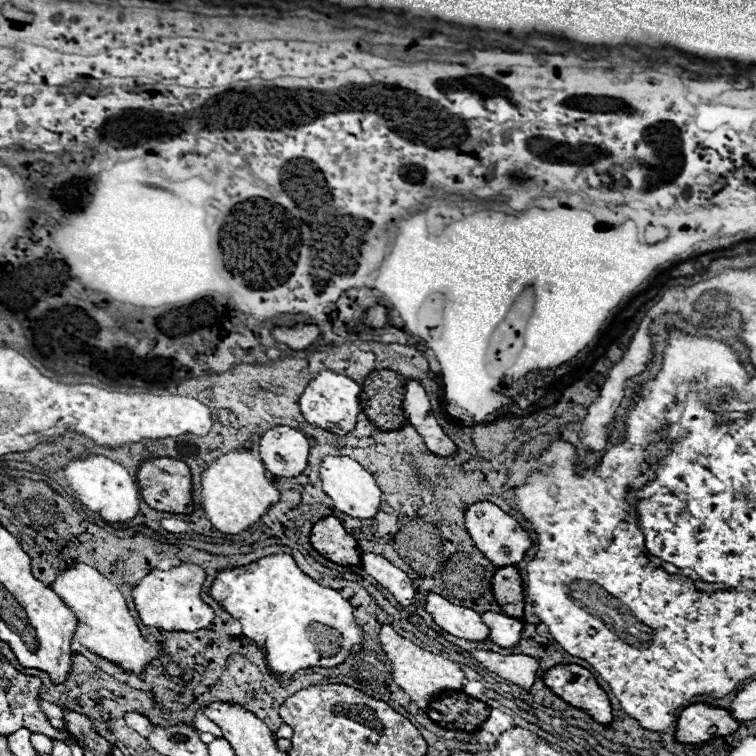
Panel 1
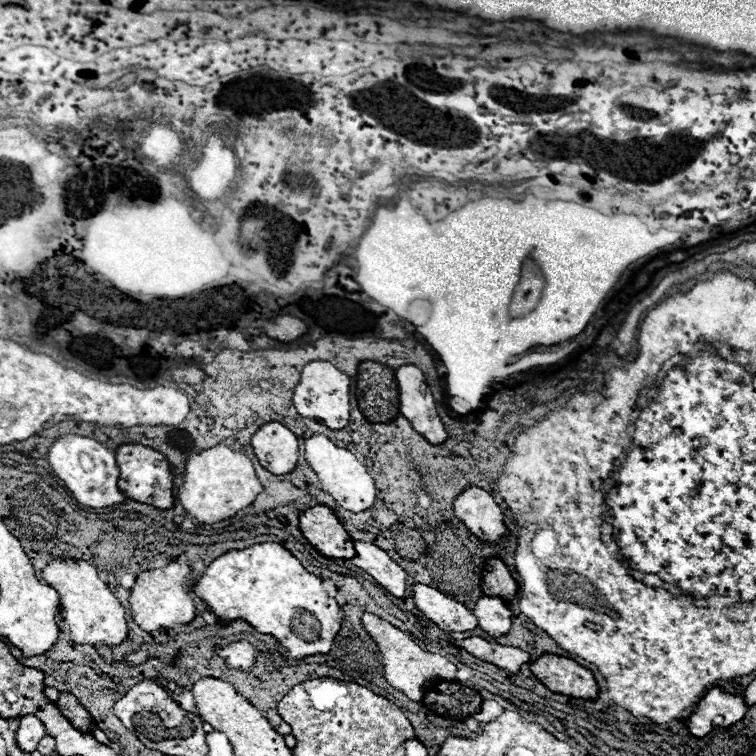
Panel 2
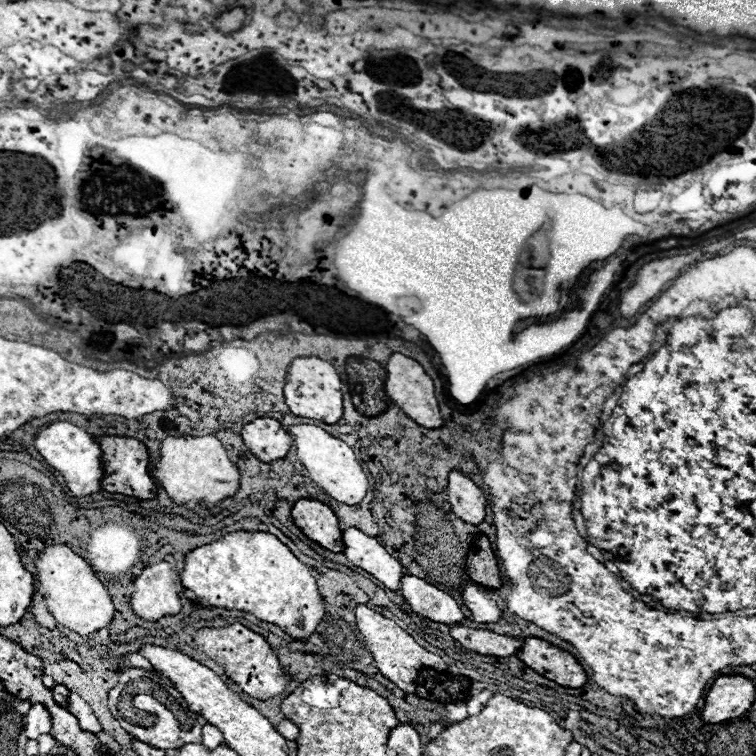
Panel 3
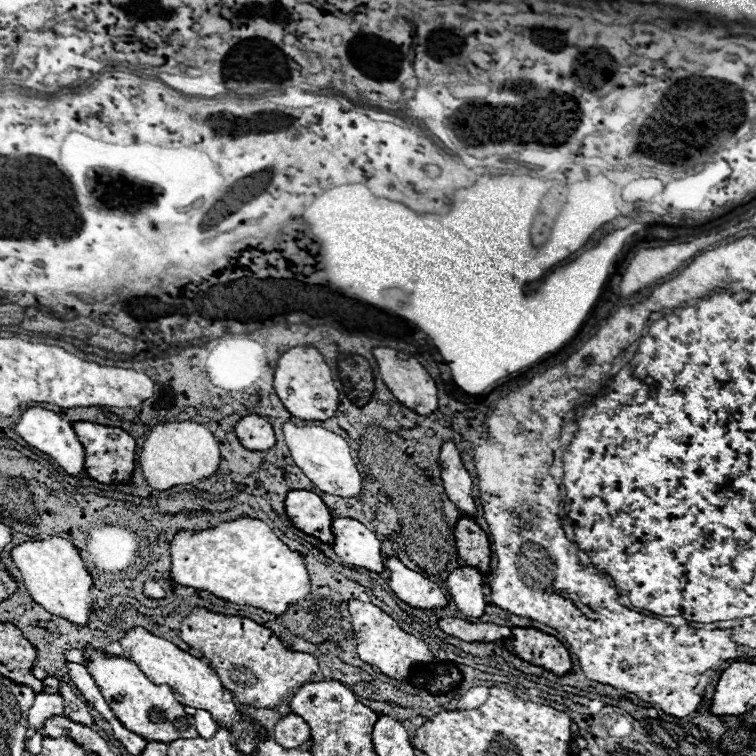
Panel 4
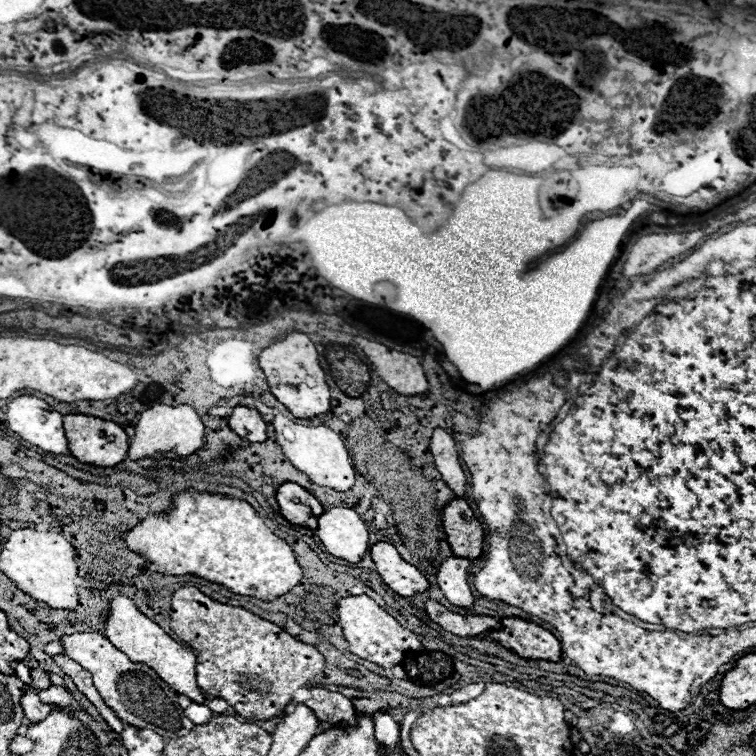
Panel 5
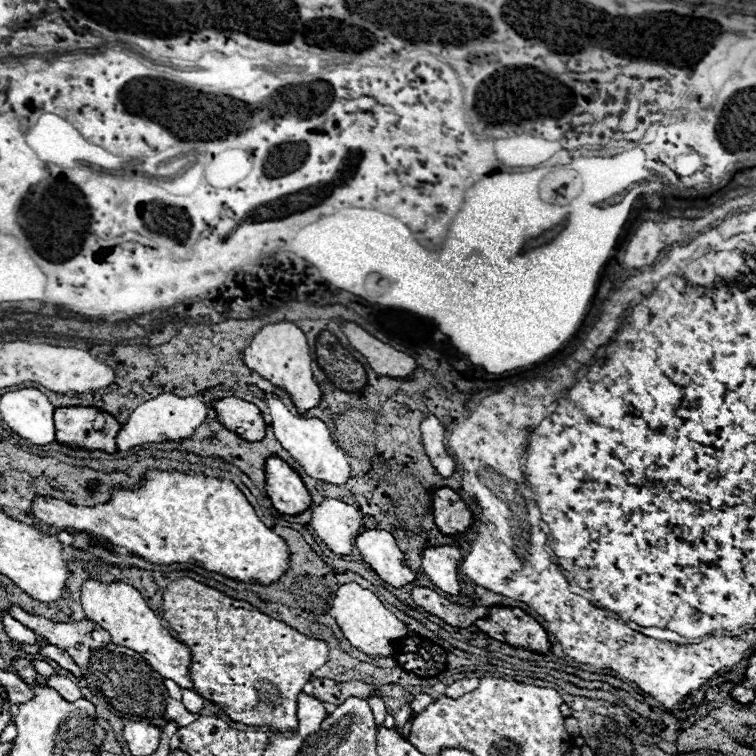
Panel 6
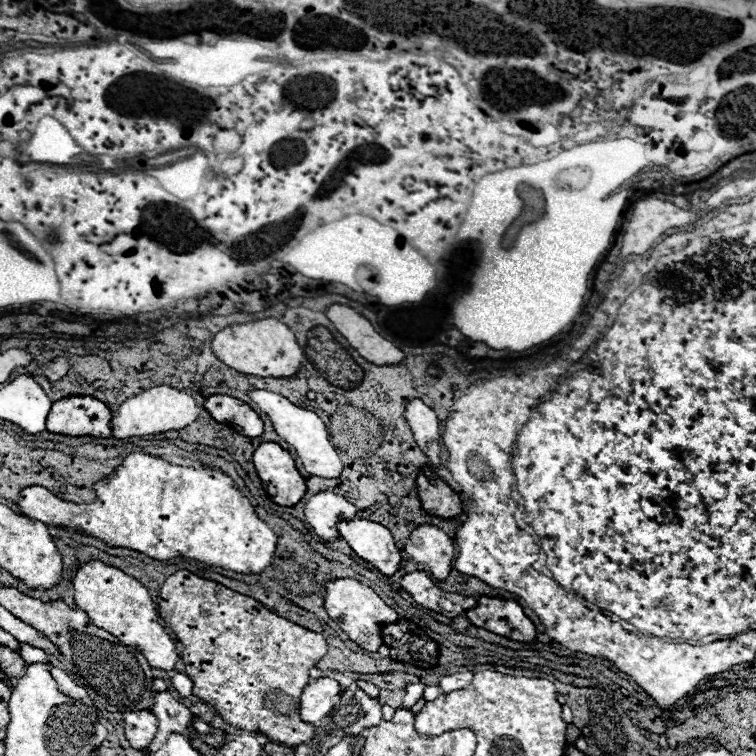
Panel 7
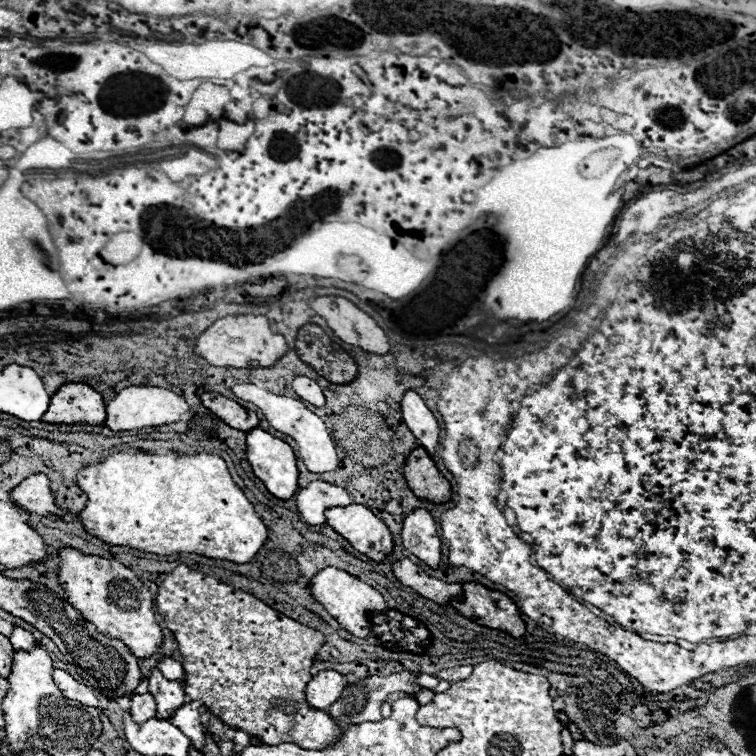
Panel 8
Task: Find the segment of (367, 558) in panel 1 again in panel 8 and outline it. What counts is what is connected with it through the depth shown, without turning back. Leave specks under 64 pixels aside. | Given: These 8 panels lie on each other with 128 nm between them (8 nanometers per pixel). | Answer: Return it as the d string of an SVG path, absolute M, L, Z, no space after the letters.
M312 480L308 486L298 488L298 492L294 494L294 500L296 500L296 508L302 522L312 526L326 524L324 510L328 506L350 504L350 496L344 488L324 480Z

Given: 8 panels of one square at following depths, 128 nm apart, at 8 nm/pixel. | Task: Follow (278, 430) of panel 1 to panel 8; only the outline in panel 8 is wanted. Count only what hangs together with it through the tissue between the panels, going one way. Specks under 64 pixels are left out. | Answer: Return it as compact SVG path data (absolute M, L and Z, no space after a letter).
M204 392L202 394L202 406L206 406L210 412L214 412L218 418L222 418L228 426L248 432L258 426L256 412L242 408L238 402L218 394L218 392Z

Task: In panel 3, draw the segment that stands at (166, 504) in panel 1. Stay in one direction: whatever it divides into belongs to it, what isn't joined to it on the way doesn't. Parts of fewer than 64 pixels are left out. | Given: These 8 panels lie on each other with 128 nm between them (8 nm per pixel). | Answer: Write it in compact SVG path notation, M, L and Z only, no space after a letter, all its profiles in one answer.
M102 436L94 438L104 452L104 490L120 492L140 500L152 500L158 494L156 482L148 472L148 450L142 442L128 436Z

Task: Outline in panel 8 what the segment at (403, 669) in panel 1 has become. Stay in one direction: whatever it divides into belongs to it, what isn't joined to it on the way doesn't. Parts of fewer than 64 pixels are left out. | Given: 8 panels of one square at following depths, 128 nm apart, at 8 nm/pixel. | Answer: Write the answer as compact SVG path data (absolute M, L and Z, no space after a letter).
M332 566L322 568L316 576L312 576L310 592L312 592L314 600L318 600L328 610L328 614L340 622L340 626L344 630L348 630L348 632L352 632L354 636L360 636L360 638L368 638L372 634L368 616L372 612L388 610L388 606L386 606L386 602L384 602L380 592L376 592L372 586L368 586L362 580L358 580L356 576L348 574L346 570L332 568Z

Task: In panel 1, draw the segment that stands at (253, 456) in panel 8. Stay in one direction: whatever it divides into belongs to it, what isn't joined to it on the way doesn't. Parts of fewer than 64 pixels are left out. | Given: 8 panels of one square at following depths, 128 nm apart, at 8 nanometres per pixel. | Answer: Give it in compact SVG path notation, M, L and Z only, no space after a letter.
M334 516L320 518L320 522L312 526L310 542L318 554L340 566L360 566L362 550L358 542L344 530L342 522Z

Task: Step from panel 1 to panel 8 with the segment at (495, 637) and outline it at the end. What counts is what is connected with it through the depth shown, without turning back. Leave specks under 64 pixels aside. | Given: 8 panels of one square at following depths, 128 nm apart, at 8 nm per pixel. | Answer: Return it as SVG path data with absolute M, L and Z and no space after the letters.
M416 508L404 516L402 544L426 566L438 568L436 564L442 560L442 542L438 536L438 526L428 510Z

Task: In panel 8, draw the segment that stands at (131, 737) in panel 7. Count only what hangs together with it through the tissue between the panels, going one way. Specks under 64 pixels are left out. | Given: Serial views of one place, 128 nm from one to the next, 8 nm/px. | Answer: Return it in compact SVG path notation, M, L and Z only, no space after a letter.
M150 692L146 694L136 694L132 698L132 704L130 704L130 714L136 722L146 722L150 720L152 716L156 716L156 702L154 702L154 696Z

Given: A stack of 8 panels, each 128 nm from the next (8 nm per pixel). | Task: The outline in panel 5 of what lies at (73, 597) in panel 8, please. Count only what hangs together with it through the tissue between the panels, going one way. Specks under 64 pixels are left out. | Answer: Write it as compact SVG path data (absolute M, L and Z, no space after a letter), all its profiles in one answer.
M124 594L112 598L110 608L100 614L100 622L104 624L106 638L124 654L128 654L134 662L148 664L166 684L170 684L176 692L186 694L192 702L204 704L204 696L196 684L196 656L190 648L182 648L174 638L170 638L156 622L152 622L146 614L138 610L138 606Z

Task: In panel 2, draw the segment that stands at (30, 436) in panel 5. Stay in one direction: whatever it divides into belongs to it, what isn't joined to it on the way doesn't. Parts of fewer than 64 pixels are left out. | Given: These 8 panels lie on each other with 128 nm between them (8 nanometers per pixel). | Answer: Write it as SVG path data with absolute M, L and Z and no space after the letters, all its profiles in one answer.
M64 434L52 442L52 446L48 448L46 460L80 504L90 508L106 508L112 504L126 502L126 496L118 490L120 470L116 466L114 452L108 450L102 442L88 436Z

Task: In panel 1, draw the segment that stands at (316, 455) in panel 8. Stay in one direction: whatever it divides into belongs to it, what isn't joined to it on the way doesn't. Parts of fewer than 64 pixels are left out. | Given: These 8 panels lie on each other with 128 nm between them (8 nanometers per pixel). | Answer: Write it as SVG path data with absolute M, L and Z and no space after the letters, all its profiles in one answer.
M324 456L322 464L320 464L320 480L322 480L322 488L324 492L332 498L332 504L336 510L352 516L352 518L374 518L378 508L380 508L380 488L376 486L372 474L358 464L356 460L348 458L348 456Z

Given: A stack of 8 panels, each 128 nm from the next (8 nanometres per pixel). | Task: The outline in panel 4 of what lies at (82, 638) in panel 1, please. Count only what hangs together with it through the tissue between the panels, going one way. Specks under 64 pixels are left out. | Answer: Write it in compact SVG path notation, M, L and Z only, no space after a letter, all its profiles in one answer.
M48 536L46 540L22 542L10 550L10 558L14 566L20 570L22 584L36 602L48 608L48 612L70 620L72 624L80 626L88 624L92 578L86 572L82 558L78 556L78 550L72 542L58 536Z

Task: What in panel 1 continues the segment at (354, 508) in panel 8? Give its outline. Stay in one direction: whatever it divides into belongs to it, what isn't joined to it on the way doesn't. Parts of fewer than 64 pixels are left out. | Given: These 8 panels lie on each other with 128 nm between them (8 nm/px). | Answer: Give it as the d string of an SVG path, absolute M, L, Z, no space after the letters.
M430 592L426 596L424 608L444 632L450 632L452 636L458 636L464 640L474 640L474 642L488 640L488 628L480 620L478 612L452 604L450 600L446 600L444 596L440 596L436 592Z

